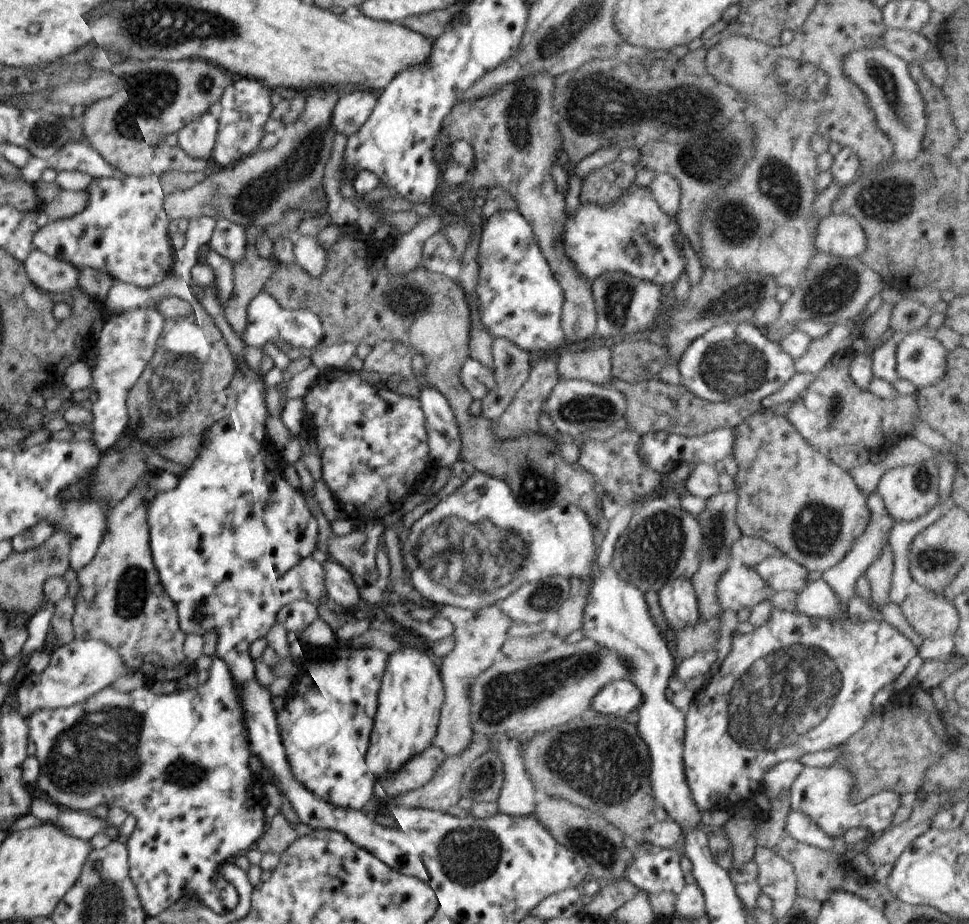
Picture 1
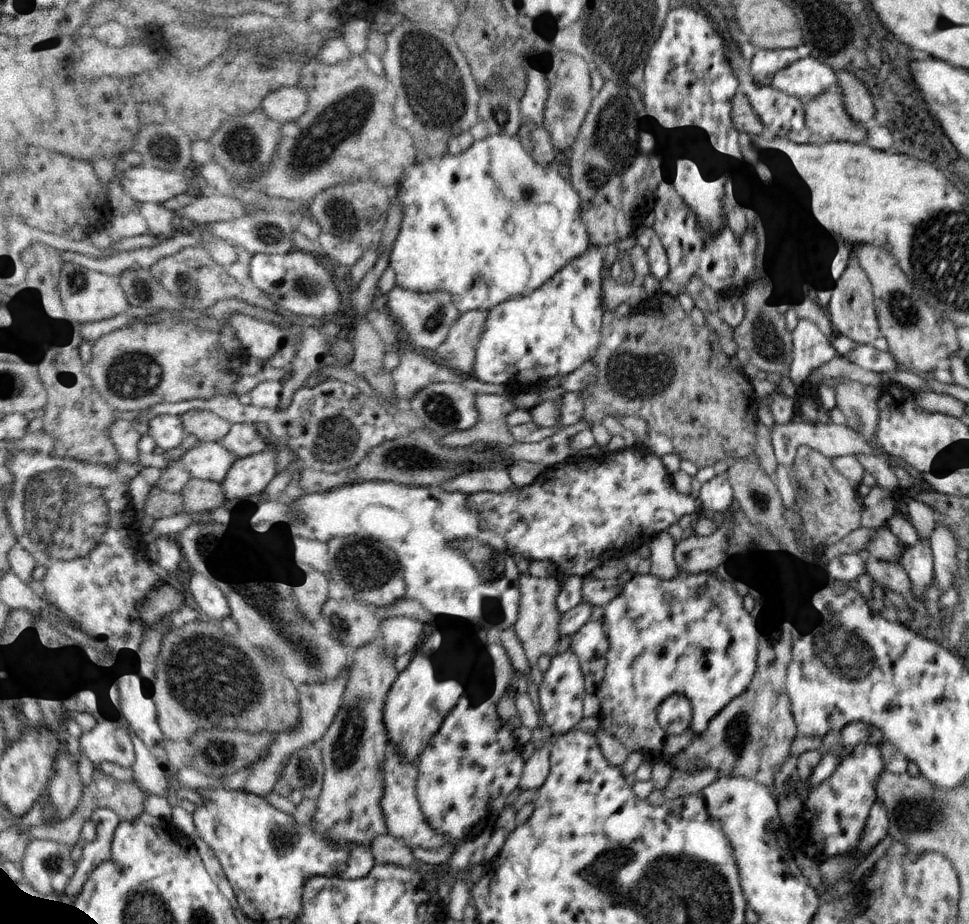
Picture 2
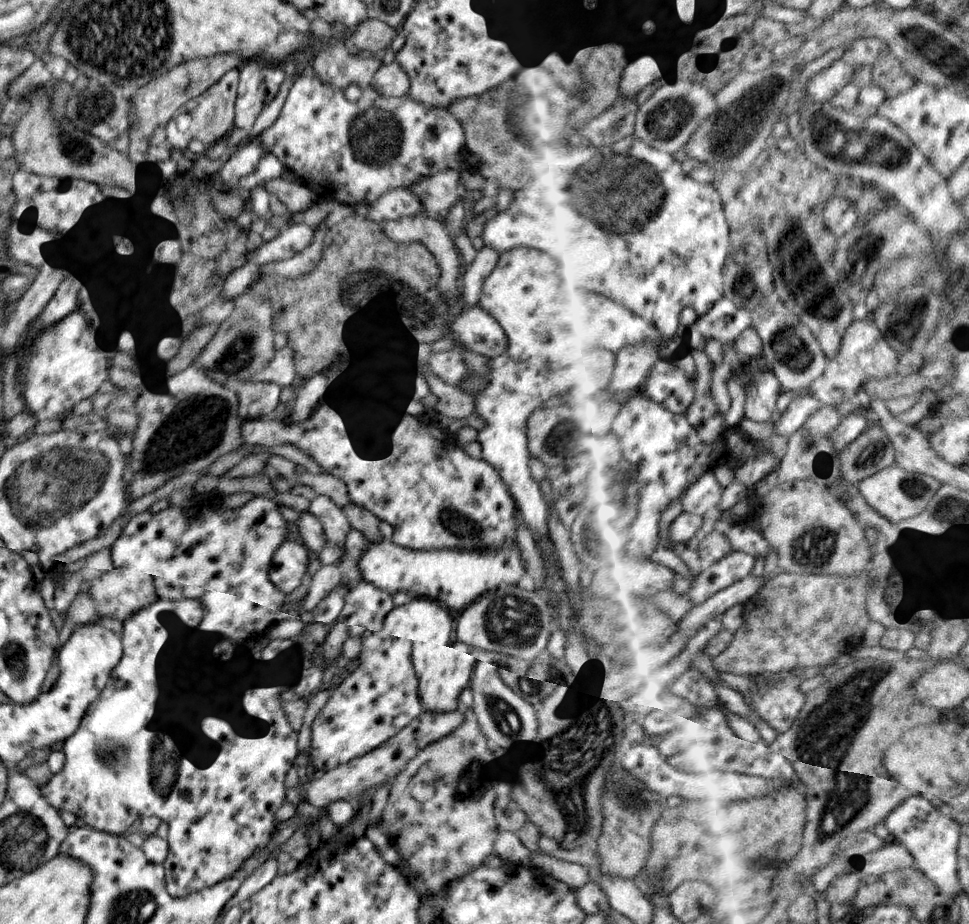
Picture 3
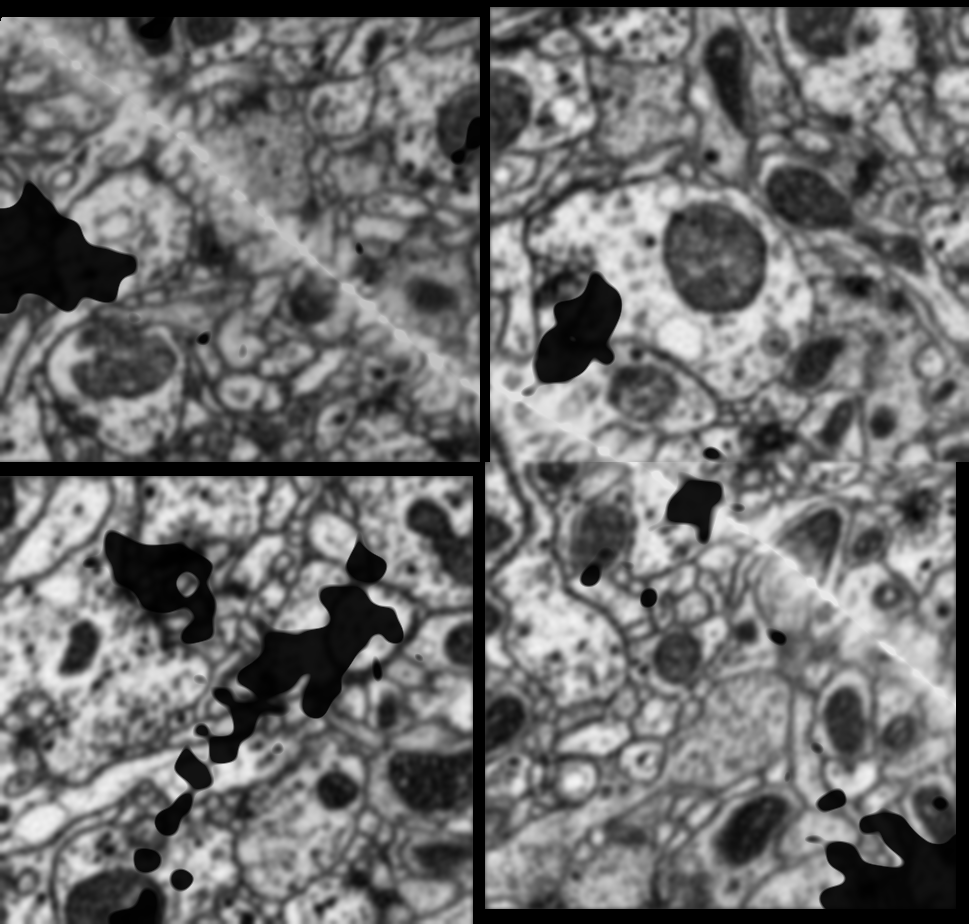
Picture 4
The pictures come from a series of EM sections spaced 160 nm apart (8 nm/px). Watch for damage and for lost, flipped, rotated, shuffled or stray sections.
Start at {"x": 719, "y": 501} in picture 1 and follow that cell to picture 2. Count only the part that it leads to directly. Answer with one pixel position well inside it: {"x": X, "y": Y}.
{"x": 201, "y": 496}

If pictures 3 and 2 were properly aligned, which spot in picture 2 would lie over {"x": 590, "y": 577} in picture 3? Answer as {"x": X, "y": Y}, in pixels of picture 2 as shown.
{"x": 320, "y": 495}

